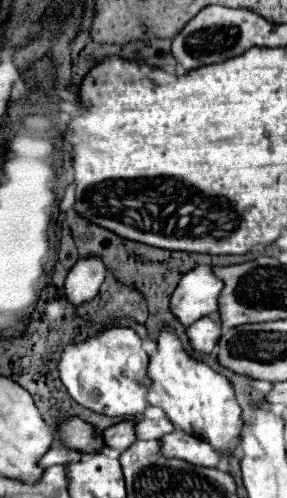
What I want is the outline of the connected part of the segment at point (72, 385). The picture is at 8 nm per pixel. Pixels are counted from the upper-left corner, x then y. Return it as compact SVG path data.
M107 328L97 338L67 346L59 360L59 376L71 398L81 406L119 420L133 420L149 408L149 354L131 328Z

